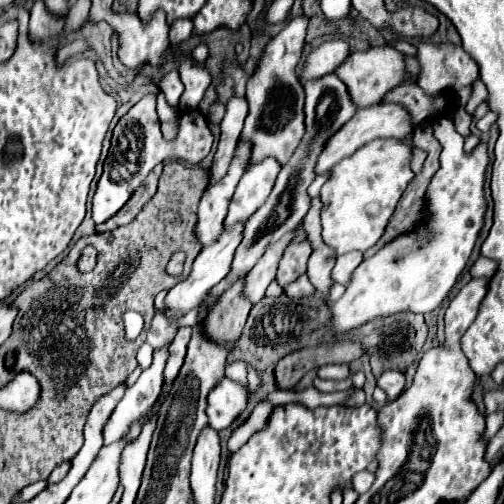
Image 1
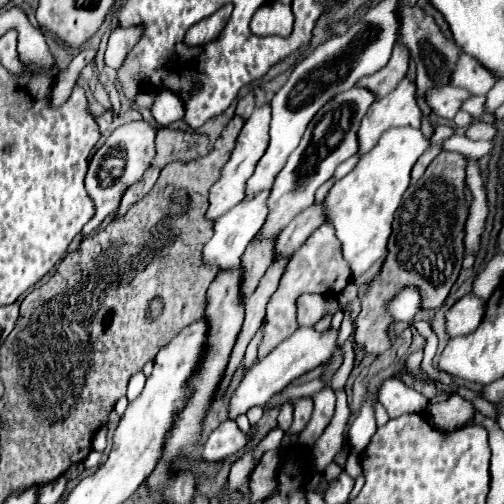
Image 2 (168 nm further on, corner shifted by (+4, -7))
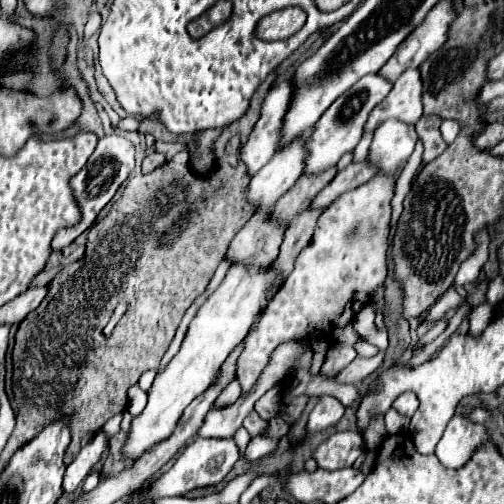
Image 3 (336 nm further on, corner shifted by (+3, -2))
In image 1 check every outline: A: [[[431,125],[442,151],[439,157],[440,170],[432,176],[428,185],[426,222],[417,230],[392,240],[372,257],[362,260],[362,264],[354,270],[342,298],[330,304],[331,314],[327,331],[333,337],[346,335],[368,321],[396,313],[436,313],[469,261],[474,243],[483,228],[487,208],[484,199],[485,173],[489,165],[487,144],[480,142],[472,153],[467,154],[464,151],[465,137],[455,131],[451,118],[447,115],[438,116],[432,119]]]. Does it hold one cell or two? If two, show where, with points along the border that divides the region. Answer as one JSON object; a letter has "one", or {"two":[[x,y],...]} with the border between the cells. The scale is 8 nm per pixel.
{"A":"one"}

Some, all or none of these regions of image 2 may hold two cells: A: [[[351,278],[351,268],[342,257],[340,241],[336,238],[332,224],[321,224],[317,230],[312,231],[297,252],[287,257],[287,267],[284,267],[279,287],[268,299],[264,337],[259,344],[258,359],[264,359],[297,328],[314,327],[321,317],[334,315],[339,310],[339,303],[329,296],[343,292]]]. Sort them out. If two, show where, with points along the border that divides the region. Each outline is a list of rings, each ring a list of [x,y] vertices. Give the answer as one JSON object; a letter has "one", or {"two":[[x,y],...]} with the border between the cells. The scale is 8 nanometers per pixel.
{"A":{"two":[[328,297],[308,292],[302,294],[295,302],[296,323],[299,326]]}}

